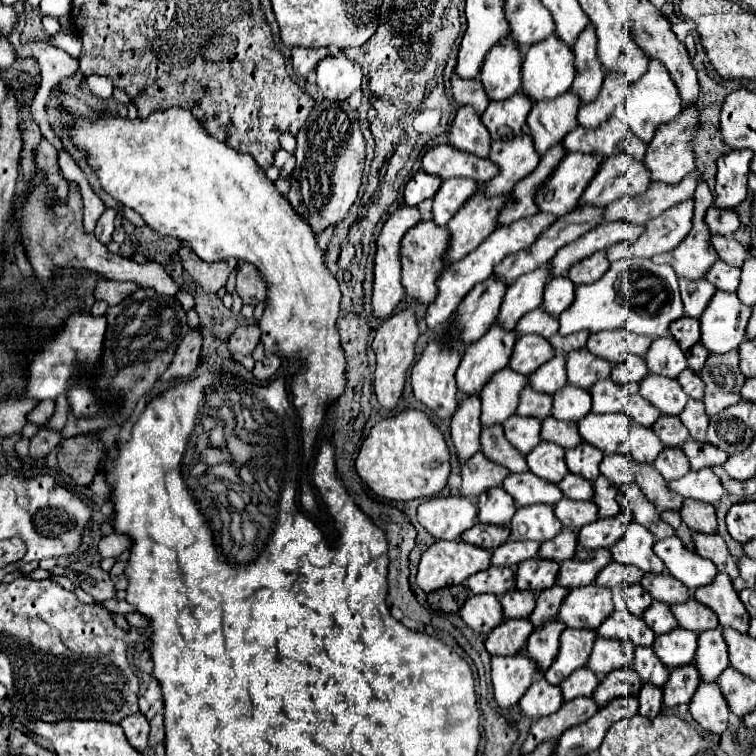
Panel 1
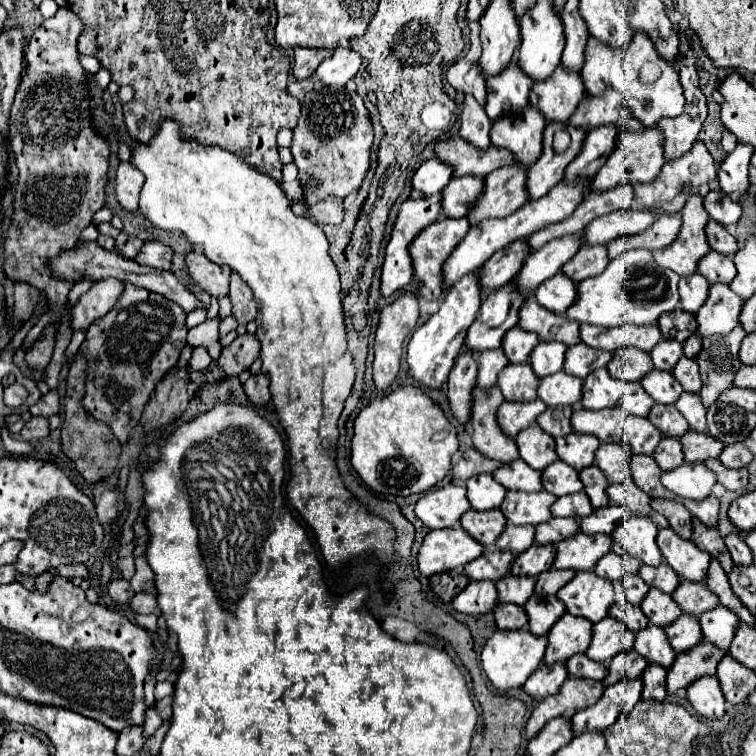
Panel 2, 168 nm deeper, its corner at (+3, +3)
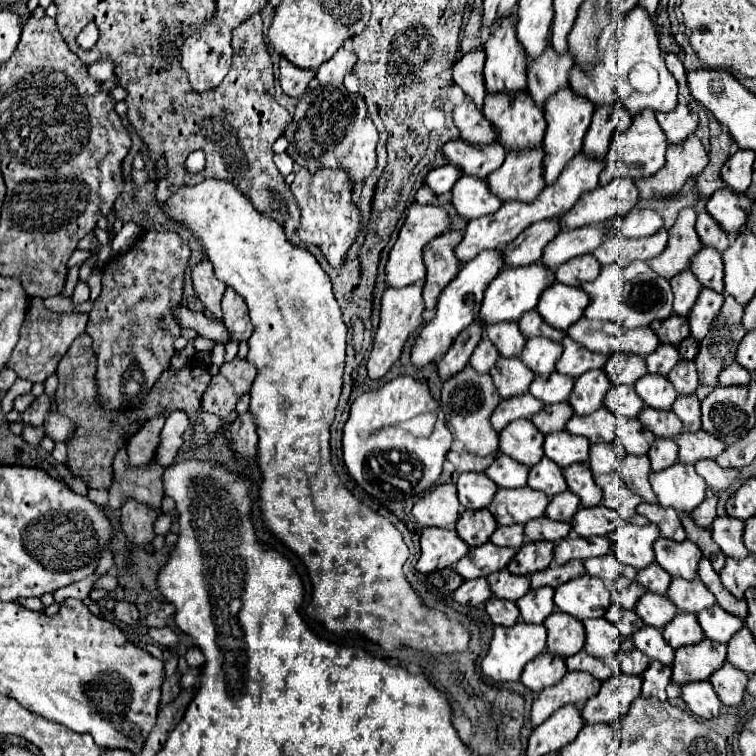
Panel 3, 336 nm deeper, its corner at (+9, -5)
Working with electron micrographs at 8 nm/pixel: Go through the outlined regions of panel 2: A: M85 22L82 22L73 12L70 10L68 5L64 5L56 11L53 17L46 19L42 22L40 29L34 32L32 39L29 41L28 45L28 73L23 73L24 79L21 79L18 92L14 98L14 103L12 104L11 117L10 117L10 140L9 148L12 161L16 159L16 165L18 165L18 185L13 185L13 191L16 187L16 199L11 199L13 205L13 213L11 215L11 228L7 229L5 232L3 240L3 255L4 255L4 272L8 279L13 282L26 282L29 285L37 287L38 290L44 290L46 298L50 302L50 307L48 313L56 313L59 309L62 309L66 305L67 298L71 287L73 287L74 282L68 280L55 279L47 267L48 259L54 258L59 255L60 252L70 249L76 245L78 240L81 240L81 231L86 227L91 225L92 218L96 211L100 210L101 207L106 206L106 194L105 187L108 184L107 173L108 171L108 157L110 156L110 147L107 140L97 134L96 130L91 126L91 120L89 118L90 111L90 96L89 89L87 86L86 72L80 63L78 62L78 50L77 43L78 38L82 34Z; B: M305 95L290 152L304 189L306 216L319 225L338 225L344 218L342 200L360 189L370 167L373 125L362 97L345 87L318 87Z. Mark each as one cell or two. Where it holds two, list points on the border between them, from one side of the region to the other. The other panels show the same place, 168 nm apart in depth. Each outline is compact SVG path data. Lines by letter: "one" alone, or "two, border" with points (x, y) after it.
A: one
B: two, border (341, 200), (334, 197), (326, 197), (307, 208)

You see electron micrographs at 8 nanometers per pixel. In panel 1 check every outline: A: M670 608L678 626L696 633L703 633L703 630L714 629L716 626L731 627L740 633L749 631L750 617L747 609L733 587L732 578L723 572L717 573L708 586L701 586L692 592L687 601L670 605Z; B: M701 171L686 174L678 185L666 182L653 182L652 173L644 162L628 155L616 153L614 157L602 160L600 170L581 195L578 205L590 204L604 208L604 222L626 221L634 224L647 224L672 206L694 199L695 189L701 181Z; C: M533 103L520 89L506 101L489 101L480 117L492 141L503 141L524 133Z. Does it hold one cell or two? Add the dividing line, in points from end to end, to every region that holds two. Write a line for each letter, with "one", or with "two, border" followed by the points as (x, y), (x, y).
A: two, border (692, 593), (716, 615), (720, 625)
B: two, border (652, 181), (642, 193), (623, 195), (609, 203), (605, 208)
C: one

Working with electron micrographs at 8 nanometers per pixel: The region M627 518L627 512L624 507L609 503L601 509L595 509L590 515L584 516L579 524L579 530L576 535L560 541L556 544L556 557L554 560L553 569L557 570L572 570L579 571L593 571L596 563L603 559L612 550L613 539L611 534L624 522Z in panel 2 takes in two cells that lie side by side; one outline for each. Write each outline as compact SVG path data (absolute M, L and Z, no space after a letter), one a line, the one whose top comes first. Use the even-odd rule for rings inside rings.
M609 503L601 509L595 509L590 515L584 516L579 524L579 530L588 536L611 535L625 518L627 518L627 512L624 507Z
M583 531L556 544L553 569L593 571L596 563L612 550L611 535L586 535Z

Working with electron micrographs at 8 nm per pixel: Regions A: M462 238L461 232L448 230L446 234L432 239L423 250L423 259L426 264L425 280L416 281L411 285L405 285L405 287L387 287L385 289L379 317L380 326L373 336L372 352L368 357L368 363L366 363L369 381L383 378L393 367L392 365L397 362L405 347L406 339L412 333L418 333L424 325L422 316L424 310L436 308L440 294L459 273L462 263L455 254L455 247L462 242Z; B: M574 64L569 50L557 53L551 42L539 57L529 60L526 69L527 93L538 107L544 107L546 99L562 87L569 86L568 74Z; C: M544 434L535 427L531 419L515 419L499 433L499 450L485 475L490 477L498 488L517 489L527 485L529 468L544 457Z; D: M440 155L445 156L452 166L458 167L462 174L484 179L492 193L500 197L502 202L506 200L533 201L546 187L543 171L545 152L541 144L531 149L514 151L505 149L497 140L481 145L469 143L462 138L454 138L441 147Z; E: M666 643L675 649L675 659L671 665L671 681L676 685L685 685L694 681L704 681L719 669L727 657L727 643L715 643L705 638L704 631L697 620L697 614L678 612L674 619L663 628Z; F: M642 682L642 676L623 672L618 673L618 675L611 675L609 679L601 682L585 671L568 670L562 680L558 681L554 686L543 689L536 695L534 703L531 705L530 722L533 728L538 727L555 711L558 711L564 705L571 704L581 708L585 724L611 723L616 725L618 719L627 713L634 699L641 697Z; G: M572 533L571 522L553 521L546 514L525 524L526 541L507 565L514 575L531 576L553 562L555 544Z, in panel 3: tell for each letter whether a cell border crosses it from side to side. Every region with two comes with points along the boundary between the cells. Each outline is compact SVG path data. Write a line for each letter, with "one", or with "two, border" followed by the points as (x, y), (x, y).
A: two, border (425, 280), (422, 287), (422, 298), (425, 308)
B: one
C: two, border (498, 451), (511, 456), (528, 468)
D: two, border (507, 150), (501, 164), (484, 179)
E: two, border (704, 638), (699, 642), (680, 646), (675, 650)
F: two, border (601, 682), (597, 693), (582, 708)
G: two, border (526, 540), (549, 540), (554, 544)

